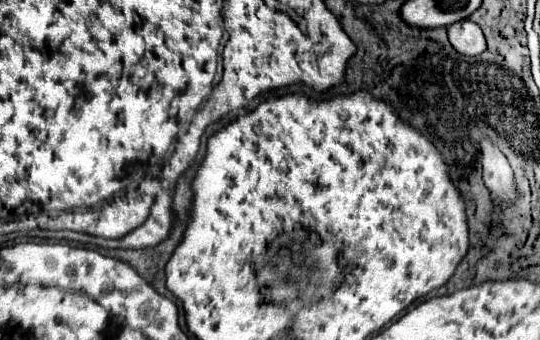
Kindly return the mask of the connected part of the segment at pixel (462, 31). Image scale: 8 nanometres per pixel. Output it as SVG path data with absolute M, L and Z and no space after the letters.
M463 19L459 23L453 23L451 27L447 27L447 35L449 35L449 43L453 45L453 49L461 55L469 55L475 57L479 53L485 51L485 37L483 31L479 29L479 25L475 25L469 19Z

